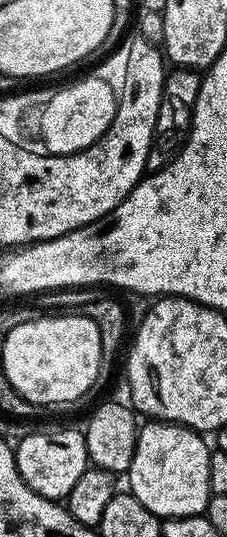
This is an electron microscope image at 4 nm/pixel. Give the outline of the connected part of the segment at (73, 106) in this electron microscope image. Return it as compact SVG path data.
M108 78L105 79L97 79L94 83L73 83L70 87L59 88L50 99L34 98L31 101L31 111L39 111L39 145L43 151L69 151L72 157L90 151L93 142L103 137L103 133L108 133L113 127L111 117L118 117L119 109L122 109L123 97L118 88Z

